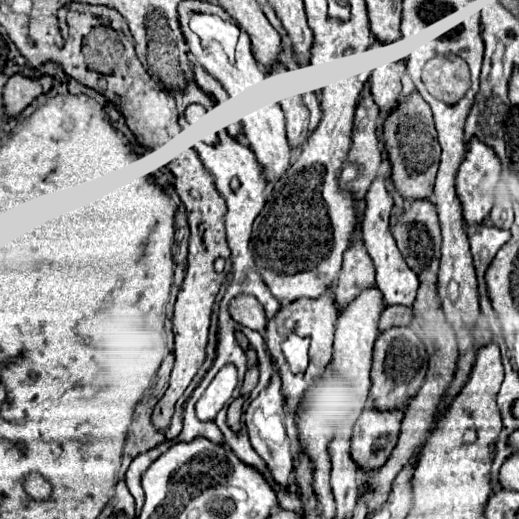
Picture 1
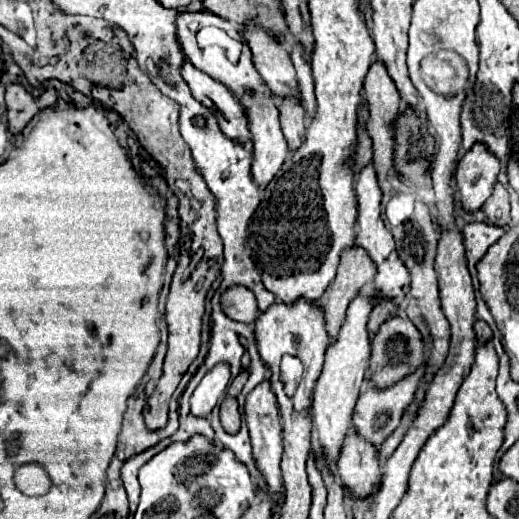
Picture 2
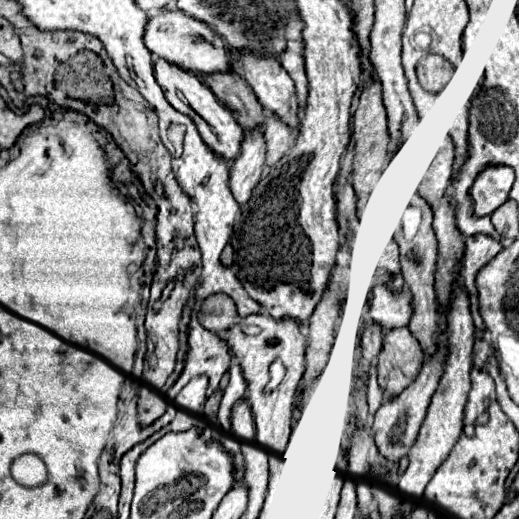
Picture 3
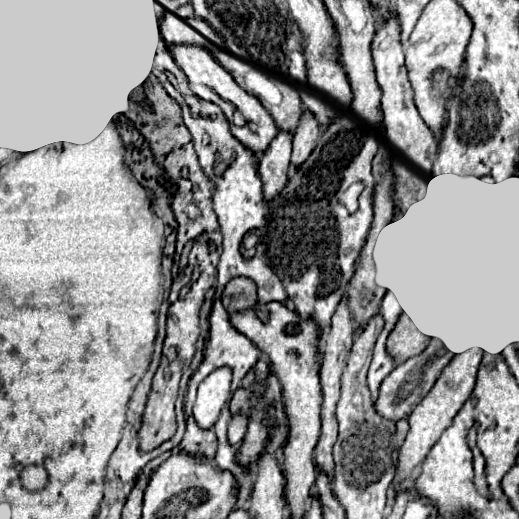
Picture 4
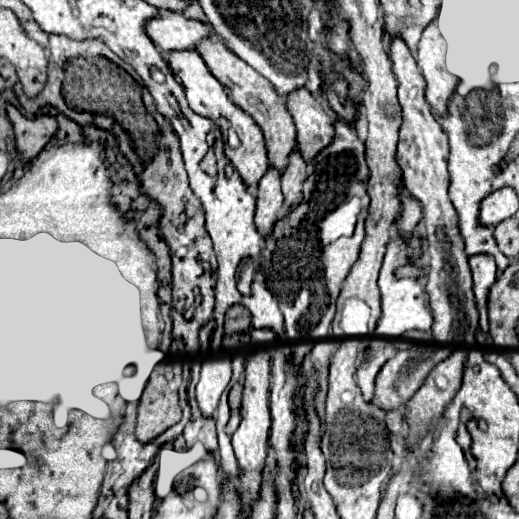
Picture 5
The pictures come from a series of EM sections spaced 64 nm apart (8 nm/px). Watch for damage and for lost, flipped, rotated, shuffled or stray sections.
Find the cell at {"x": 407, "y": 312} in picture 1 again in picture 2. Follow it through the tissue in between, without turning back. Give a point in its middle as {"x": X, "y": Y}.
{"x": 386, "y": 310}

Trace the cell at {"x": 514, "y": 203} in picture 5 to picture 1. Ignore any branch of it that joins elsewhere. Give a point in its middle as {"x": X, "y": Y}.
{"x": 480, "y": 172}

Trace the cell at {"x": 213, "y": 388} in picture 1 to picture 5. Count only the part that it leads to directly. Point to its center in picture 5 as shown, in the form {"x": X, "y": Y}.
{"x": 217, "y": 371}

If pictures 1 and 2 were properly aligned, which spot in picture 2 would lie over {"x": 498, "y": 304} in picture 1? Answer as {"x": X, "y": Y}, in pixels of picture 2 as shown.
{"x": 492, "y": 293}

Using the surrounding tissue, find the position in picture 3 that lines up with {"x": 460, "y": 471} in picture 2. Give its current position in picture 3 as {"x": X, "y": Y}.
{"x": 466, "y": 495}

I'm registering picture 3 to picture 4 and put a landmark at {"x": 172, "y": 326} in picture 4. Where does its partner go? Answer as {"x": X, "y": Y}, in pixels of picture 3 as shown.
{"x": 148, "y": 341}

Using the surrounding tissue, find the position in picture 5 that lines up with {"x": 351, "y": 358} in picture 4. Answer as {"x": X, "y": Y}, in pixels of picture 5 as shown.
{"x": 338, "y": 350}

